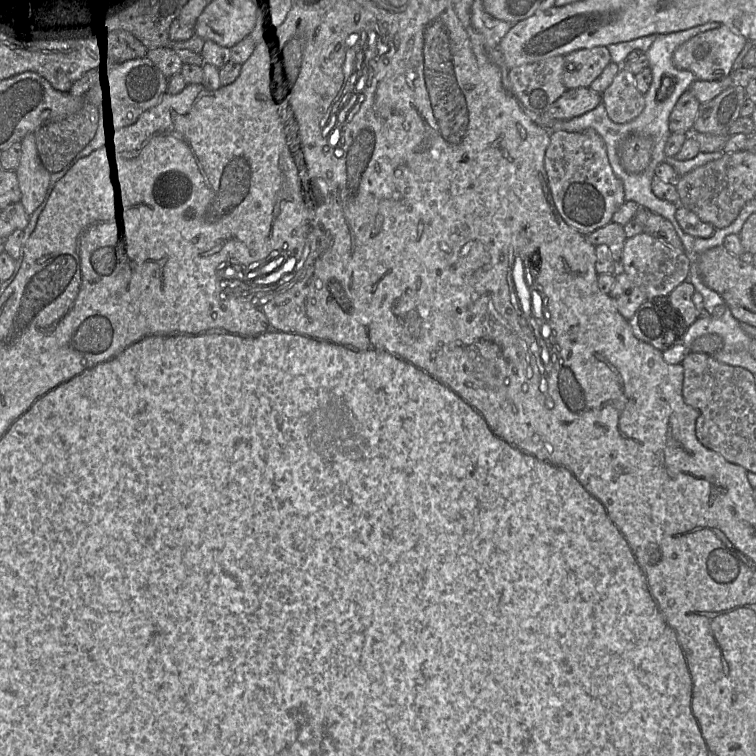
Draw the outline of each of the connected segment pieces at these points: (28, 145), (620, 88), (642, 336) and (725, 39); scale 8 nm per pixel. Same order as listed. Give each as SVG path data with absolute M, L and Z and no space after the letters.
M35 133L20 142L21 157L16 174L21 191L20 203L30 216L44 202L51 186L51 173L43 166L38 155Z
M626 69L614 77L612 83L601 94L609 118L618 124L634 120L644 109L644 94L635 85L635 75Z
M669 296L647 299L628 320L634 336L663 352L669 346L665 342L666 331L681 339L686 332L681 312L670 303Z
M725 25L699 33L681 44L673 53L672 62L678 69L692 72L696 79L721 80L732 71L733 63L747 39Z

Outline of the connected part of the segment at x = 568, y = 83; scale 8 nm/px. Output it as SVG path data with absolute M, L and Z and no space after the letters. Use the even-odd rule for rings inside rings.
M606 46L583 48L564 55L562 82L567 89L589 87L611 63Z

